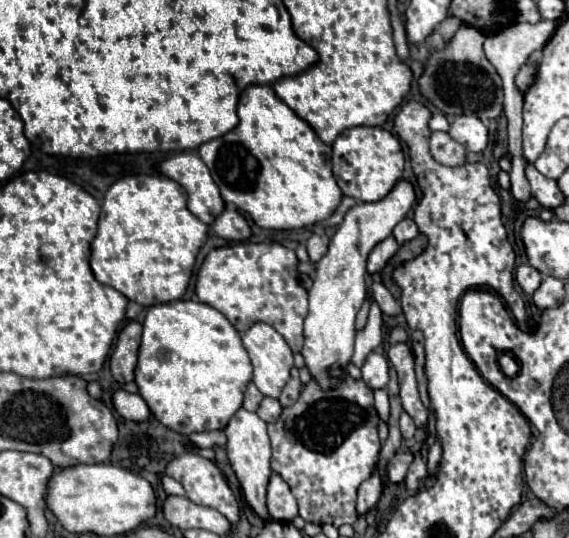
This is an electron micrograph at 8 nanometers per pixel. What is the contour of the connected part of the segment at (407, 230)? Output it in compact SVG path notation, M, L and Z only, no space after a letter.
M403 219L395 229L393 229L393 237L397 239L399 245L403 245L405 241L411 241L415 235L419 233L417 223L413 219Z

